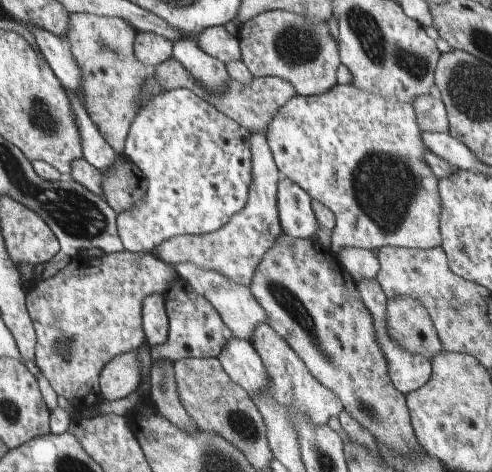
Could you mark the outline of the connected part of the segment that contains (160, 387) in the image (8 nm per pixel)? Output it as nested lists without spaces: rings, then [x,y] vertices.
[[[155,360],[149,368],[150,392],[148,401],[171,425],[187,434],[193,434],[196,427],[177,398],[177,385],[173,376],[173,363]]]

